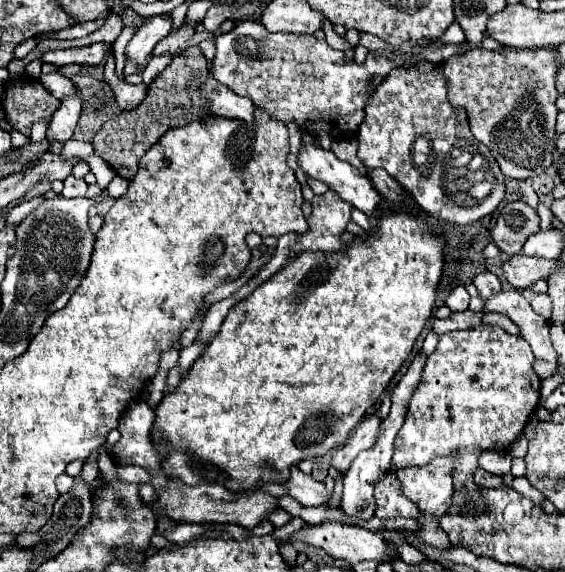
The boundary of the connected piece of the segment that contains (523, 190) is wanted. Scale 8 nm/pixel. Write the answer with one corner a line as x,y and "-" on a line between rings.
516,182
516,188
518,188
518,192
522,194
522,200
526,202
526,204
530,204
532,208
538,208
538,204
540,204
540,200
538,200
538,194
534,192
534,188
530,186
530,182

